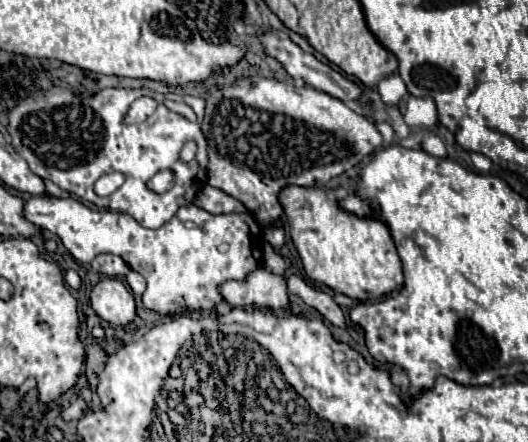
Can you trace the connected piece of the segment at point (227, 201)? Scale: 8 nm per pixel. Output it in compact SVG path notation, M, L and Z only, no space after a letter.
M204 185L204 189L200 189L200 193L196 195L194 199L194 205L208 211L208 213L248 213L248 209L236 201L234 197L226 195L224 191L216 189L216 187L210 187L210 185Z

